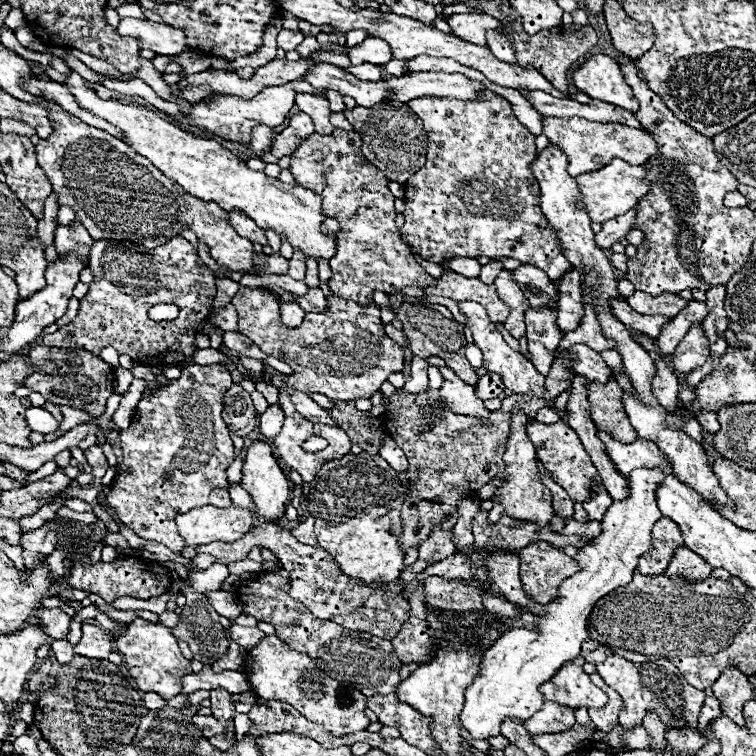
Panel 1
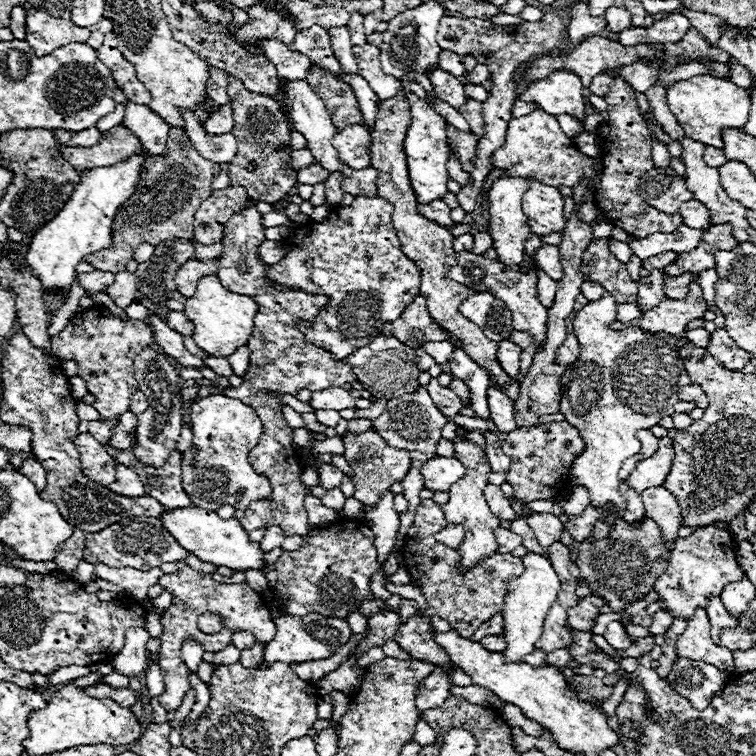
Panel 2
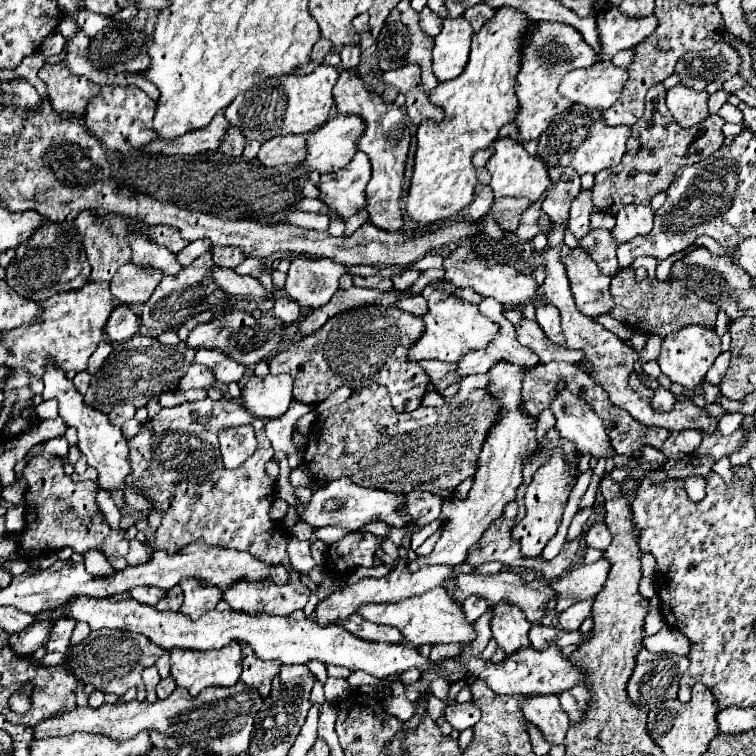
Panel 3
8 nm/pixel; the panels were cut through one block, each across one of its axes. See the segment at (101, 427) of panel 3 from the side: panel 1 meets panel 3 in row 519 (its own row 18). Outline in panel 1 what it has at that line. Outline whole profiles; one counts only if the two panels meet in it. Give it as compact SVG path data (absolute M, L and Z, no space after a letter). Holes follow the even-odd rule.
M122 18L116 30L120 36L138 38L142 50L154 50L156 54L176 56L186 52L186 36L182 30L156 24L150 20L136 20L136 18Z

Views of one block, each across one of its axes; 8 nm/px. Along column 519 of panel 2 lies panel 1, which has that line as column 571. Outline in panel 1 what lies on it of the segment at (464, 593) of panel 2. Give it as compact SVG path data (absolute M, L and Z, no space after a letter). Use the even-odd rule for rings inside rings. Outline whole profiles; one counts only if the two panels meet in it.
M530 544L520 550L520 578L526 594L538 604L550 604L566 576L580 572L580 564L550 544Z

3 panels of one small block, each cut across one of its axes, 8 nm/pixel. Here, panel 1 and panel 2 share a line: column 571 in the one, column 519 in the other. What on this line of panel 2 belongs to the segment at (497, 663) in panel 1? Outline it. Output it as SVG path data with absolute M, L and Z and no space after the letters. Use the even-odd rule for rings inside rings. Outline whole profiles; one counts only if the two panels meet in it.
M528 552L522 556L522 562L526 566L524 576L518 576L516 580L510 582L508 586L508 598L504 600L504 640L506 640L506 650L504 660L510 662L520 662L526 654L532 654L536 650L536 640L542 636L542 626L544 618L548 614L548 608L556 600L556 594L560 590L560 580L558 574L554 572L552 564L548 558Z

